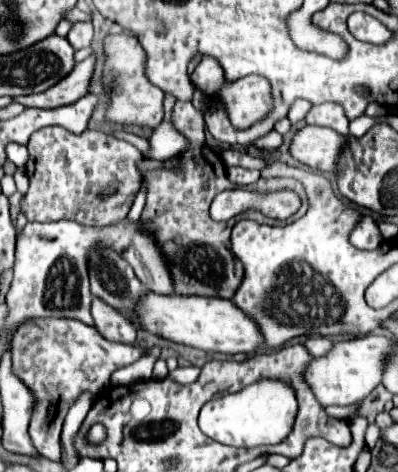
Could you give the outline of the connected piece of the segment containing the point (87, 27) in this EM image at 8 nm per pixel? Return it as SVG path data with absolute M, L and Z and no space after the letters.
M74 22L70 32L68 32L68 42L72 44L74 50L80 50L80 48L86 48L90 46L90 40L92 40L92 22Z

